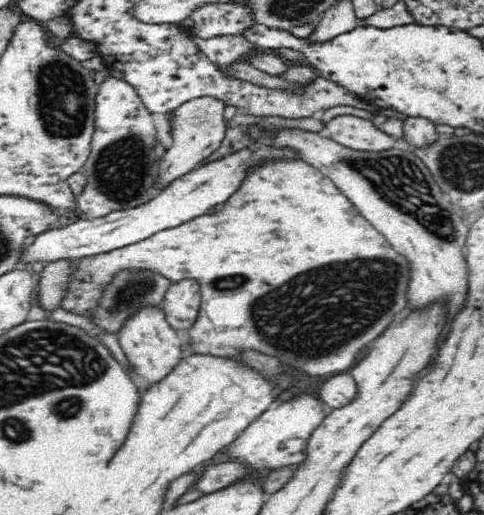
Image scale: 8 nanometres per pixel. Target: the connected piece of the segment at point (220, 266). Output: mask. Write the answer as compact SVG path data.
M287 158L262 161L264 163L258 164L255 168L249 168L239 189L220 208L217 208L214 214L193 218L177 227L154 233L143 241L113 249L107 253L71 260L69 266L73 270L73 275L69 277L67 285L63 289L65 293L63 293L64 297L59 307L69 313L83 315L94 321L94 311L98 308L104 289L119 272L125 270L141 270L161 274L172 284L183 280L195 280L201 290L201 305L196 322L184 335L190 340L186 352L209 353L209 355L217 355L217 357L233 357L235 359L235 357L239 357L237 351L241 351L241 349L257 349L265 355L277 357L283 365L299 371L301 375L309 375L309 377L311 375L327 375L327 373L335 373L335 371L343 371L343 369L351 367L359 349L363 349L367 343L371 343L375 337L379 337L379 333L383 333L383 329L393 321L393 315L397 315L399 311L403 311L407 307L405 289L407 289L407 281L409 281L409 263L405 263L405 257L401 257L397 251L391 249L391 245L385 241L385 237L381 237L369 225L369 221L365 221L357 213L357 209L353 209L351 201L345 195L341 195L339 189L333 185L333 181L325 177L316 167L301 160Z

